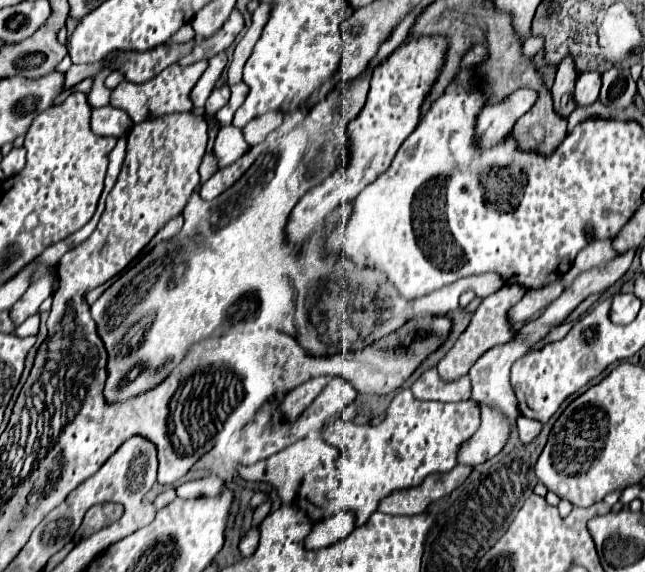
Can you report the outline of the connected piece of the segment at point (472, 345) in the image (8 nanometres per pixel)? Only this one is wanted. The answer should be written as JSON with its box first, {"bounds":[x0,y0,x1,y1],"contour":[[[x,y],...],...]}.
{"bounds":[437,283,526,380],"contour":[[[505,283],[503,288],[495,294],[483,298],[483,302],[479,304],[479,308],[475,310],[473,318],[471,318],[471,324],[467,326],[467,330],[461,334],[461,338],[453,344],[453,348],[441,358],[437,370],[441,374],[443,380],[457,380],[461,376],[465,376],[471,366],[475,364],[475,360],[487,352],[489,348],[497,346],[497,344],[505,344],[511,340],[511,336],[515,334],[515,328],[507,322],[507,310],[514,306],[525,294],[526,288],[519,286],[519,284],[507,284]]]}

